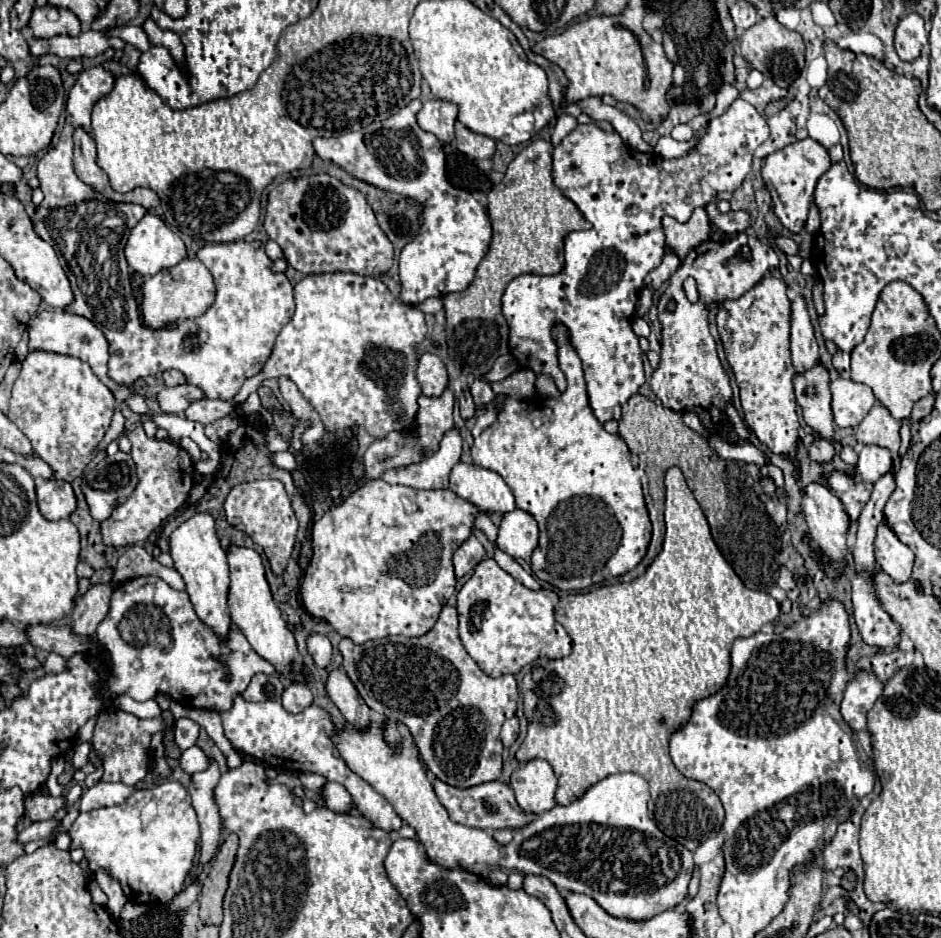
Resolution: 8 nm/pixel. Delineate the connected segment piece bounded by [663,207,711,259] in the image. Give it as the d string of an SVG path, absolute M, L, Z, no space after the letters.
M697 207L687 223L679 223L673 217L663 217L663 229L667 245L673 247L679 259L683 259L699 243L711 239L711 223L703 207Z

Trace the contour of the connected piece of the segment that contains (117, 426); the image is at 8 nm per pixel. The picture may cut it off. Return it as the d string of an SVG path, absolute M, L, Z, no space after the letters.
M115 409L115 415L113 415L113 421L111 421L111 427L109 427L109 431L105 433L105 439L101 441L101 451L113 441L113 439L117 439L121 433L123 433L123 427L125 427L125 417L123 417L123 413L119 411L119 409Z

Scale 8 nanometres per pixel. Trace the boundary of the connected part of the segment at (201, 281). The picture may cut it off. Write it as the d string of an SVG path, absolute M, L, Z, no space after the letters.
M185 257L181 263L159 271L157 275L145 277L143 281L143 301L141 301L141 317L143 323L151 329L161 329L169 323L191 319L203 315L215 301L215 283L209 269L195 257Z

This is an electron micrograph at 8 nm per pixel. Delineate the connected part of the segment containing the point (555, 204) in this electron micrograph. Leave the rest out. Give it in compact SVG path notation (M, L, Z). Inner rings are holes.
M535 139L509 163L501 183L494 185L487 194L487 211L493 225L489 253L479 263L473 283L463 293L449 293L443 297L449 355L465 373L473 373L477 379L491 369L495 357L509 353L509 327L501 315L501 295L507 283L517 275L535 273L537 269L545 269L545 275L559 273L565 263L565 235L591 228L577 205L555 187L551 177L551 153L551 143Z

